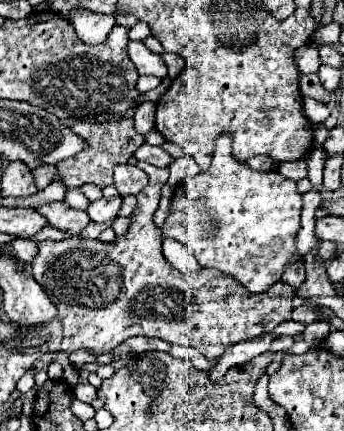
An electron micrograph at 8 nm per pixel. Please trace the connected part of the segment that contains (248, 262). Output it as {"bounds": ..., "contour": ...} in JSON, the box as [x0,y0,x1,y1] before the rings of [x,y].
{"bounds":[163,133,303,293],"contour":[[[225,133],[217,137],[215,155],[209,171],[197,173],[175,187],[171,213],[163,227],[163,237],[181,241],[197,257],[201,267],[213,267],[223,275],[237,279],[249,293],[261,293],[277,283],[291,263],[301,261],[301,255],[295,247],[301,207],[303,195],[297,191],[297,183],[293,179],[283,177],[279,171],[255,171],[247,167],[247,163],[233,159],[231,137]]]}

